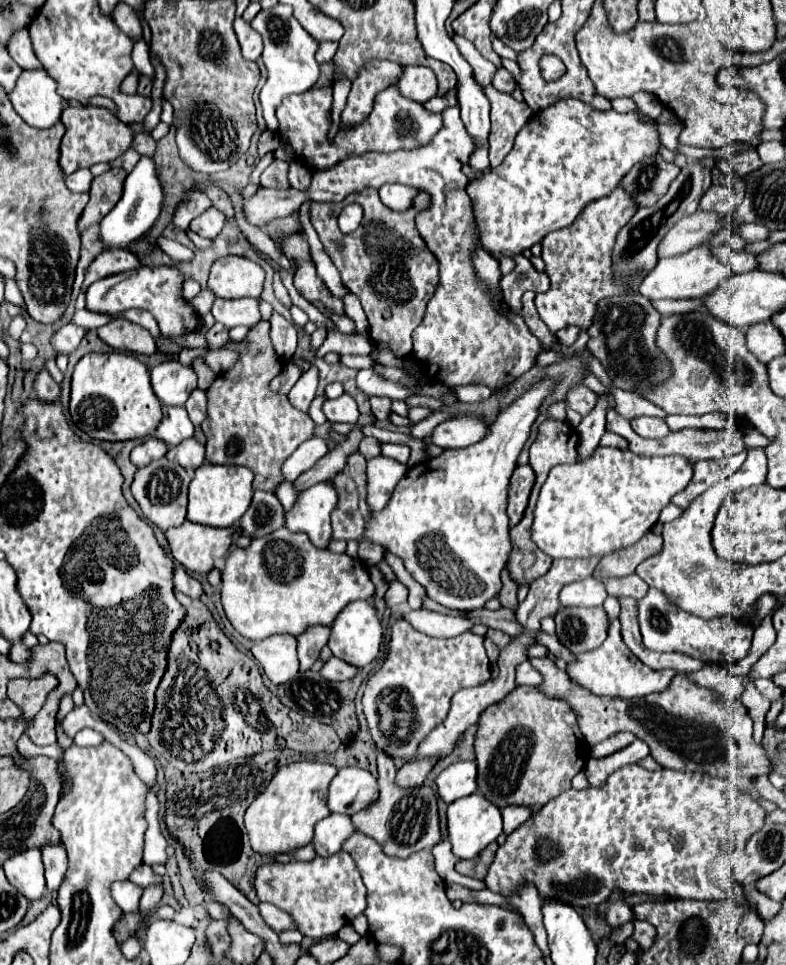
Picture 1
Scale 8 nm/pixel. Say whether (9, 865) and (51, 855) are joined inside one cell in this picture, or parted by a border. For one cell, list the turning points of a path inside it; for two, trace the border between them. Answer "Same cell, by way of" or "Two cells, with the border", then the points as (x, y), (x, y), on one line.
Two cells, with the border (41, 849), (41, 857), (45, 868), (45, 881), (48, 894)

